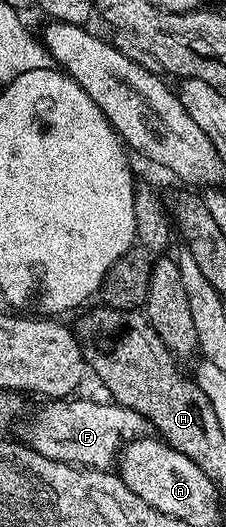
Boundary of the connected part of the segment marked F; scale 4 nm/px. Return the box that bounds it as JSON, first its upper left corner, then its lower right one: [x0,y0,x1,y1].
[26,399,148,470]

